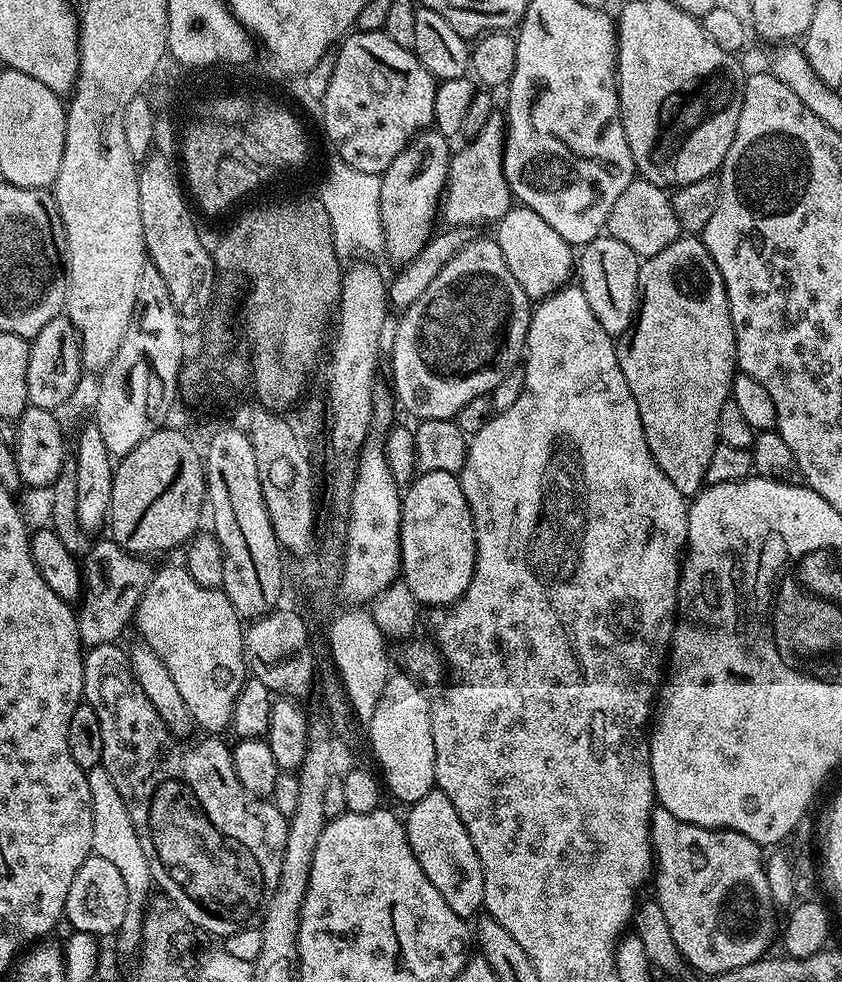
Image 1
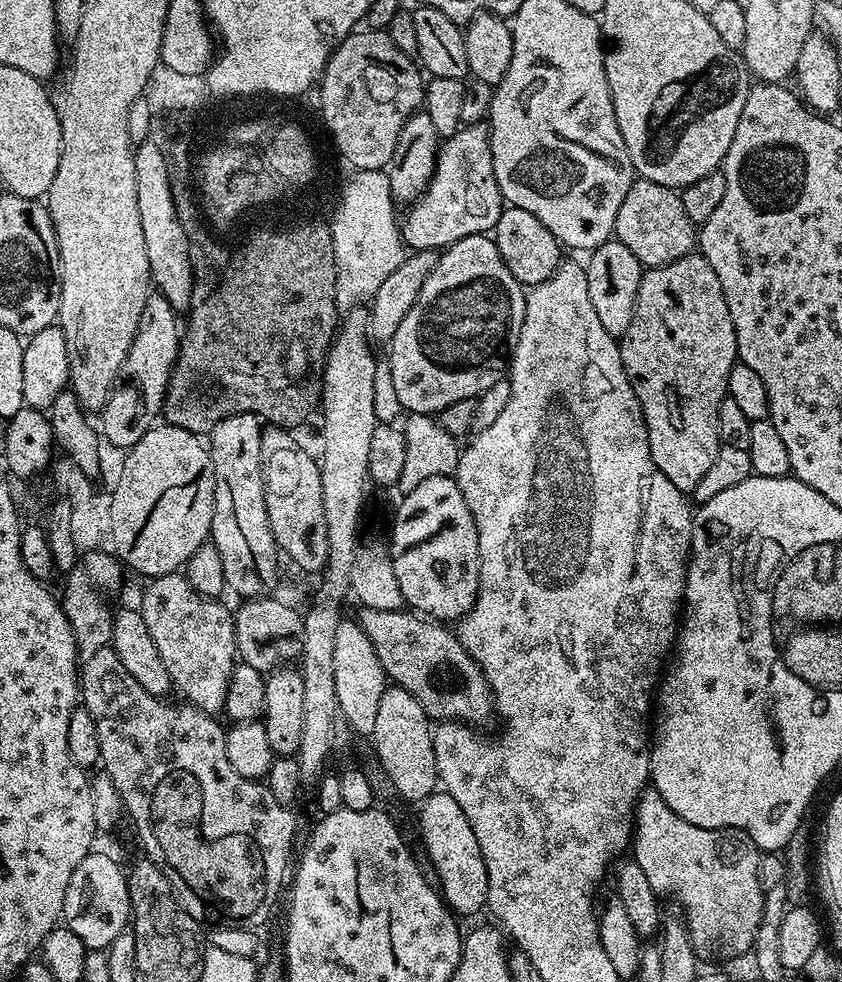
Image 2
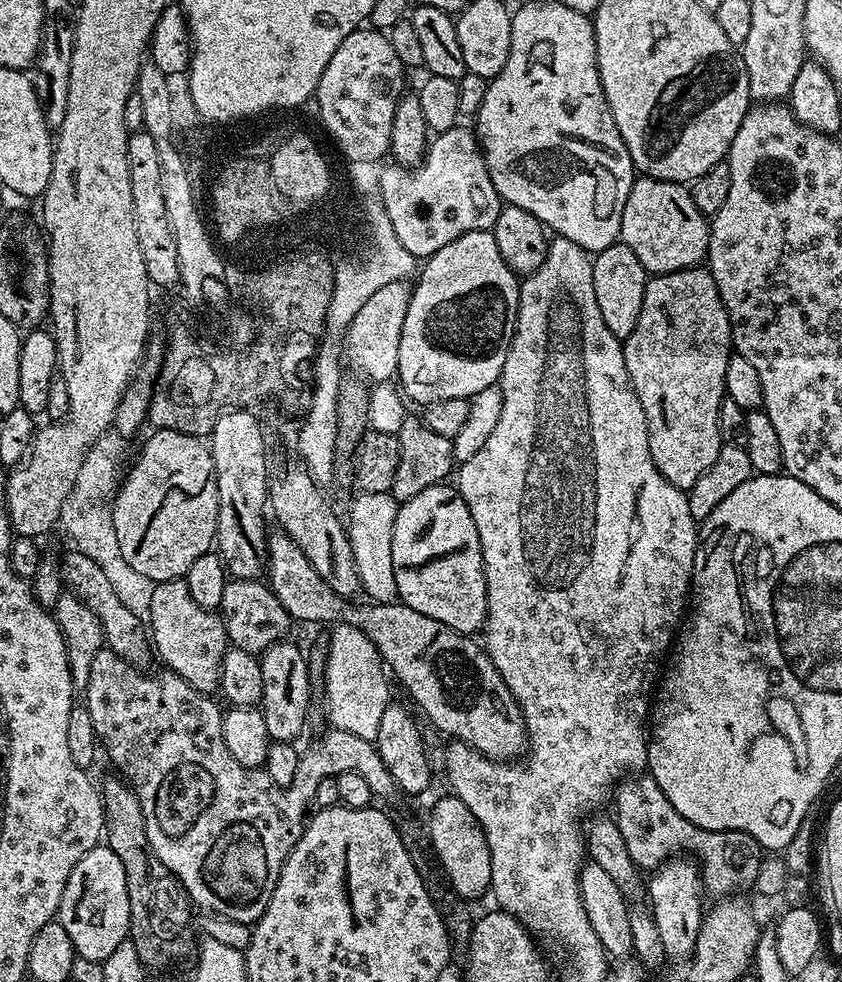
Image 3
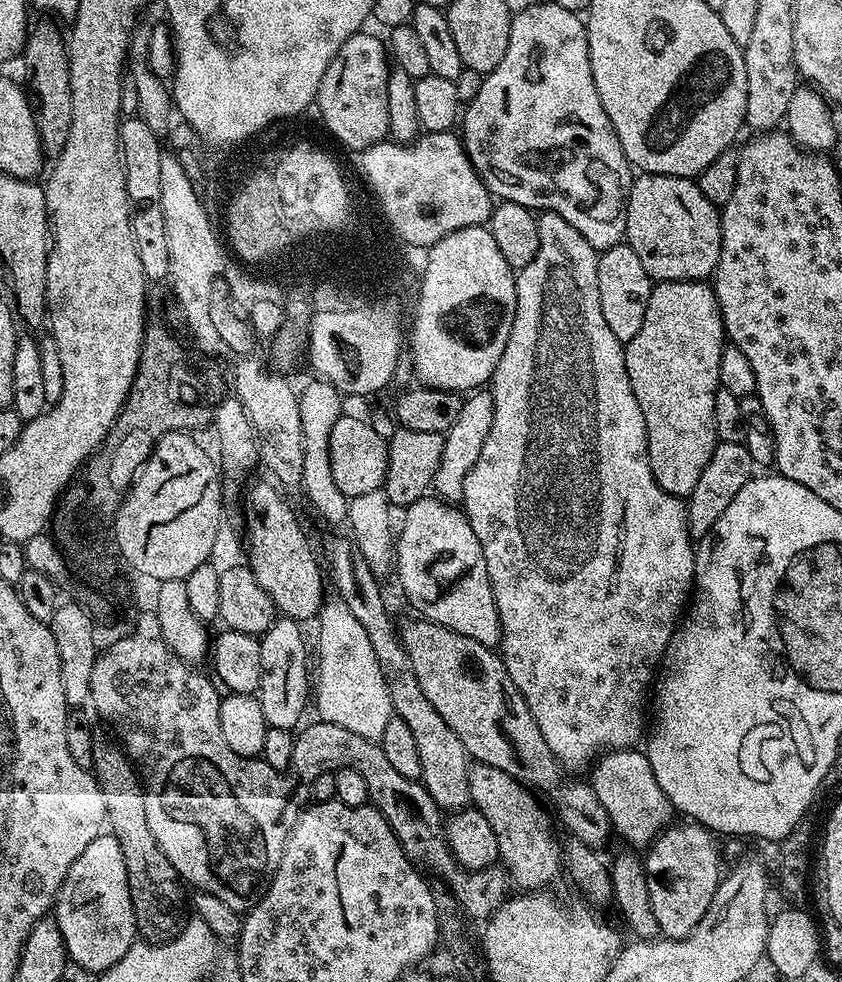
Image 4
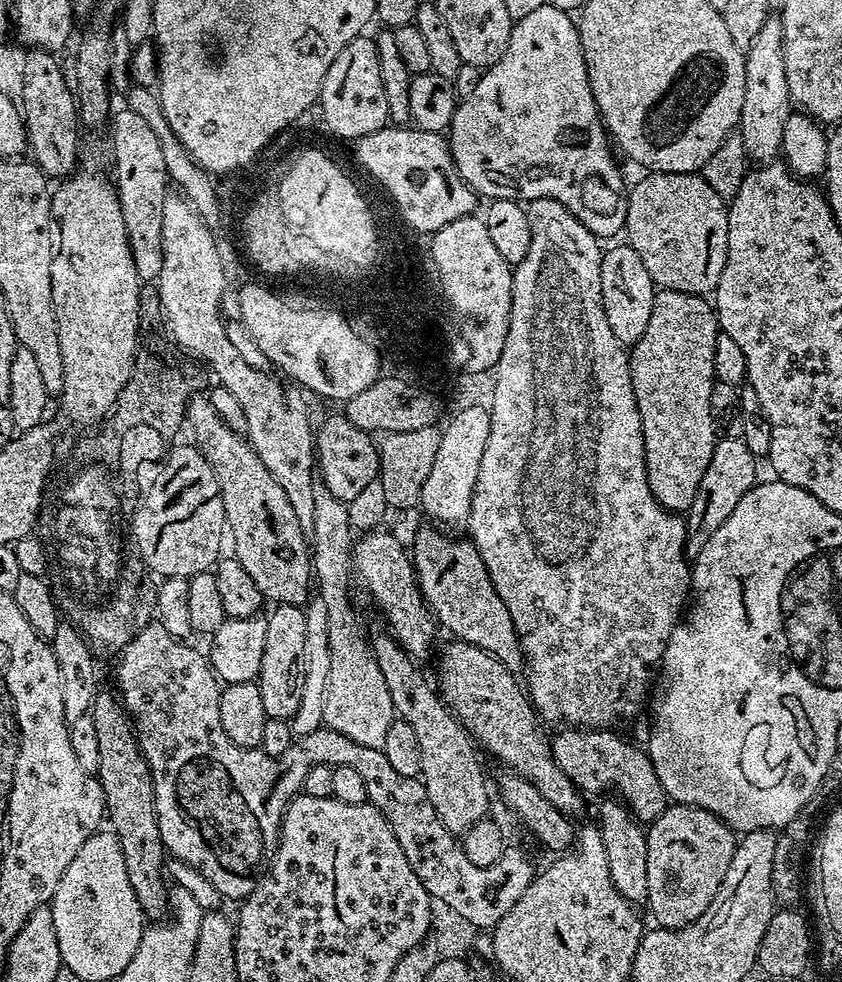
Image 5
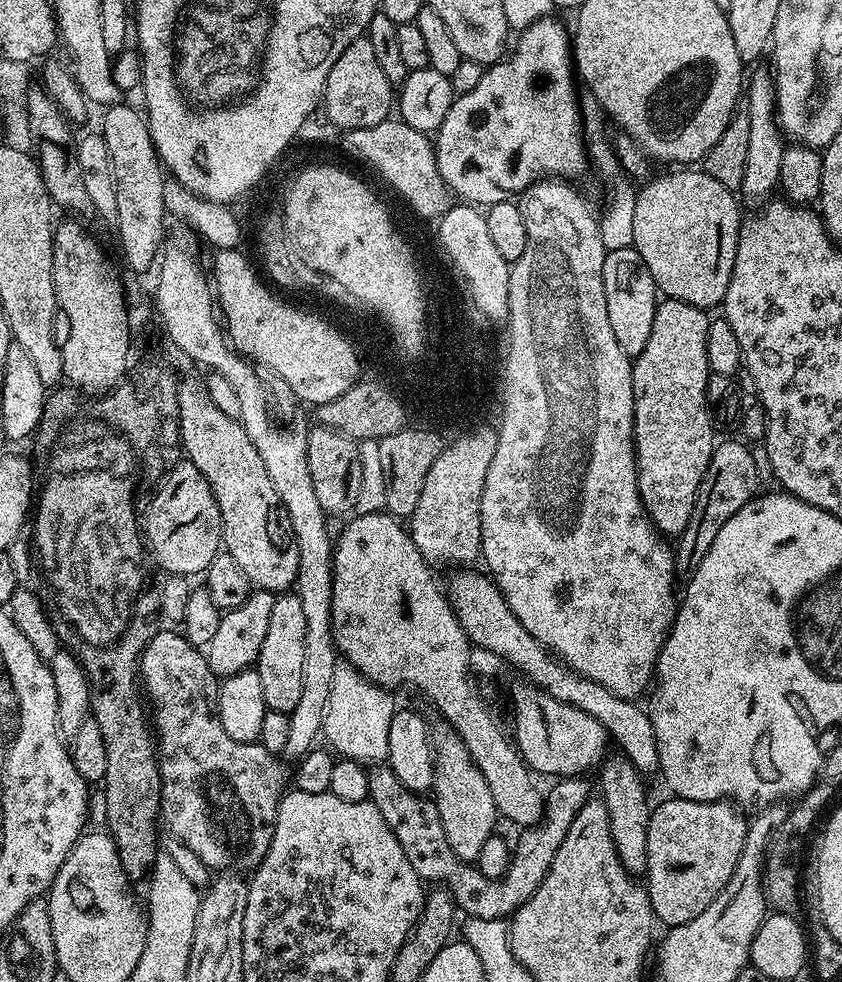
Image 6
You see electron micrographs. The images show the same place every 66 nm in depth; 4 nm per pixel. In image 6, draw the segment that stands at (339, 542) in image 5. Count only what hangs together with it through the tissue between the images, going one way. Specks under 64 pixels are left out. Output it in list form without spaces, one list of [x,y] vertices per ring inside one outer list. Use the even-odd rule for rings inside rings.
[[[347,662],[337,663],[334,670],[334,682],[330,682],[330,702],[326,706],[324,715],[323,739],[327,747],[333,753],[339,754],[345,760],[359,760],[365,766],[376,766],[381,762],[387,761],[388,751],[390,750],[390,722],[398,711],[398,705],[392,701],[393,693],[387,688],[381,688],[379,684],[372,681],[352,667]]]

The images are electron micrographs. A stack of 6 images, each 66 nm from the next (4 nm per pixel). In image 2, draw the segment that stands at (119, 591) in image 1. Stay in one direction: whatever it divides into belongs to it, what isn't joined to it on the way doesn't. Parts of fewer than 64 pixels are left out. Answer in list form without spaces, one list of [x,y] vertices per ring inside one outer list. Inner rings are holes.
[[[94,551],[83,553],[78,560],[78,570],[67,573],[68,585],[62,595],[62,607],[70,622],[70,630],[76,643],[76,655],[81,661],[88,660],[98,650],[109,647],[112,643],[113,609],[104,605],[100,592],[119,593],[122,587],[120,581],[122,564],[111,551]]]

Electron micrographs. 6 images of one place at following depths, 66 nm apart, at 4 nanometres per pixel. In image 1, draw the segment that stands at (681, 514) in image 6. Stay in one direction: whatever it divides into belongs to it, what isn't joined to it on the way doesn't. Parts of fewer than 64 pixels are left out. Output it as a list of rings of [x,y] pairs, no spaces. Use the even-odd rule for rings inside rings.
[[[682,234],[653,256],[640,260],[636,299],[638,307],[632,324],[615,341],[618,366],[630,394],[634,394],[634,402],[638,402],[646,446],[650,446],[654,462],[684,497],[691,498],[705,487],[706,466],[710,466],[710,454],[714,454],[718,443],[718,410],[730,399],[732,378],[738,372],[726,286],[703,239],[696,234]]]

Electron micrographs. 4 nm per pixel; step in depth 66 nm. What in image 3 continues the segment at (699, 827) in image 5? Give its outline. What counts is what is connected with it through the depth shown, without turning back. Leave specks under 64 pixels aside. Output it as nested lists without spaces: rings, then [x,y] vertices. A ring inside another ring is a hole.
[[[688,858],[667,860],[646,880],[646,900],[649,900],[647,903],[650,905],[653,920],[657,923],[665,954],[672,960],[674,958],[683,961],[696,951],[700,923],[704,921],[706,915],[706,904],[700,901],[700,896],[702,897],[700,869],[691,859],[689,860]]]

